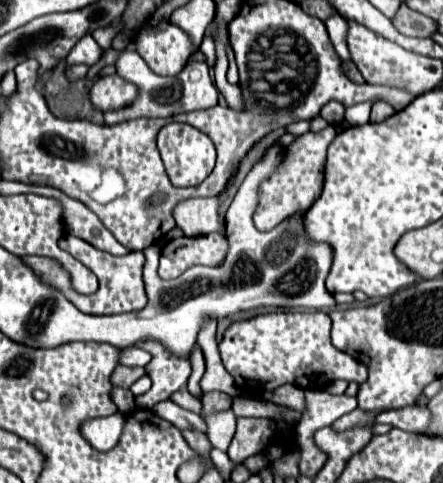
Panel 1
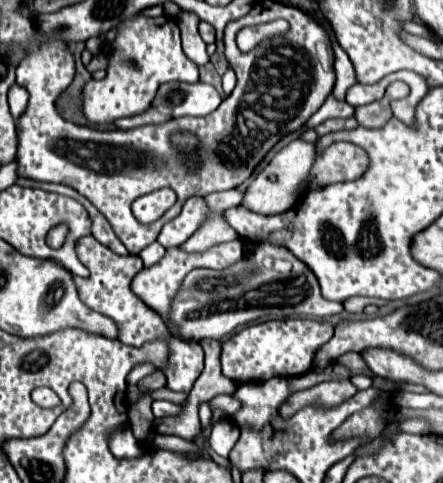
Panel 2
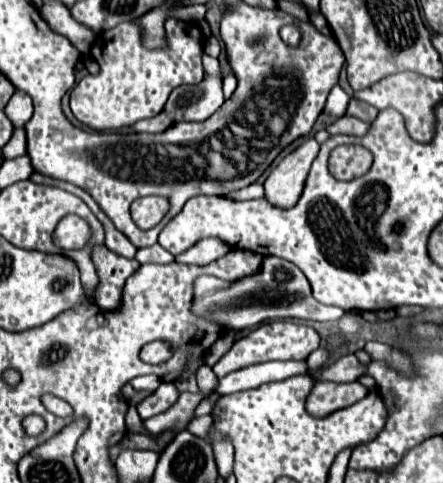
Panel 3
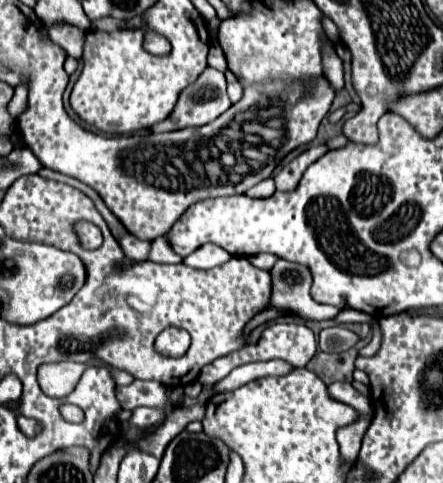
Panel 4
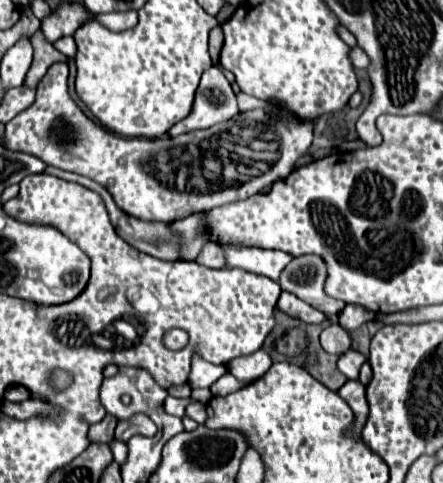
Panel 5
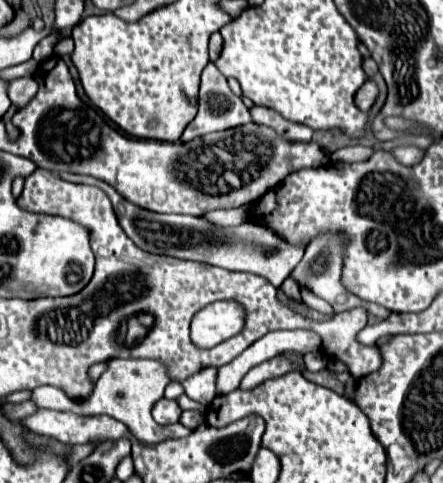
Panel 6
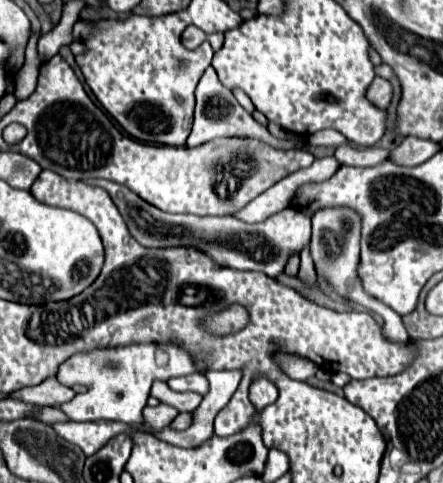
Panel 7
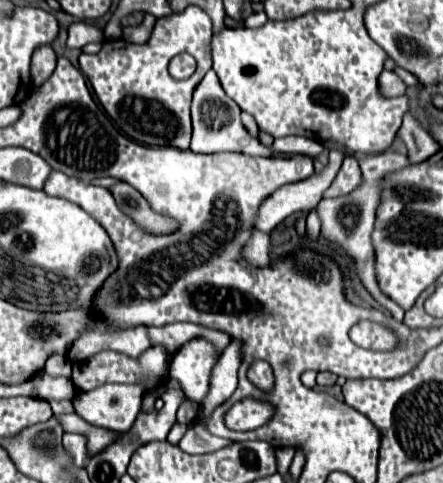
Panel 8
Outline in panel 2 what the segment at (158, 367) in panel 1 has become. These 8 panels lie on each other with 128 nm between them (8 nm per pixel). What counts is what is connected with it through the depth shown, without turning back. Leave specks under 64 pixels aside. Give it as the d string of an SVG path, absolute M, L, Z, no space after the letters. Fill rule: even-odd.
M84 236L76 244L76 252L78 252L80 262L90 270L90 278L78 278L78 276L74 276L74 282L76 282L80 298L92 310L96 310L96 312L100 312L100 314L116 320L118 338L122 340L122 343L140 347L144 342L154 340L154 338L168 338L166 326L160 320L160 316L154 310L150 310L148 306L144 306L144 302L140 302L132 294L132 290L130 290L132 278L144 268L142 260L138 256L132 256L132 254L118 256L110 248L102 246L98 240L94 240L92 236ZM168 338L170 356L166 374L166 388L176 392L190 392L196 378L204 368L204 352L198 342L182 342L176 338Z

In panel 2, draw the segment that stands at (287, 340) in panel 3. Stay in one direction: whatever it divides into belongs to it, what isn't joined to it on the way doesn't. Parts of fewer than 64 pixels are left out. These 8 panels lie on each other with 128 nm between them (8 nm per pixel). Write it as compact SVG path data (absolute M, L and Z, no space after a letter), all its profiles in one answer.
M272 320L252 324L222 344L222 374L234 382L264 382L274 376L298 376L312 368L314 352L334 334L328 322L318 320Z

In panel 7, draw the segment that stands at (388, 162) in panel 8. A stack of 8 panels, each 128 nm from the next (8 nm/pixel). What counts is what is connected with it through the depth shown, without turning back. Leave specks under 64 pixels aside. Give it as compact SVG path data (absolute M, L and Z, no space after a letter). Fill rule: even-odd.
M338 132L338 158L350 166L376 166L390 158L390 152L384 148L354 148ZM322 208L320 212L316 212L312 216L312 242L310 242L310 250L312 250L312 258L316 264L316 270L334 286L334 290L368 308L370 312L376 312L384 318L384 330L388 332L388 338L398 340L398 336L408 334L404 324L402 324L402 316L398 312L394 312L392 308L388 308L384 302L368 296L368 292L364 292L362 284L360 284L360 274L358 274L358 260L360 260L360 214L354 212L352 208Z

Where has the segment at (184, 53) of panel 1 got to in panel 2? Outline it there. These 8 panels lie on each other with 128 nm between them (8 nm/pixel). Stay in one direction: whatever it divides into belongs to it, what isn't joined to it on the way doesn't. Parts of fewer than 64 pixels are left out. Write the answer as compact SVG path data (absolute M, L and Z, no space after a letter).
M136 16L132 20L120 22L116 38L104 44L102 52L110 60L106 68L106 78L90 80L82 88L82 112L92 124L112 124L114 120L146 112L152 106L158 86L164 82L198 80L198 66L188 60L182 50L180 28L172 18L166 16Z

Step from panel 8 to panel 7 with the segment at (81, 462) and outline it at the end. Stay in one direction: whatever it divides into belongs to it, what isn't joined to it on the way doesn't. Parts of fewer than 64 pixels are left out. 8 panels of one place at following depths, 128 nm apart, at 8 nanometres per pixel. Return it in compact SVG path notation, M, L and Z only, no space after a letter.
M98 420L98 422L66 422L66 424L54 424L52 426L66 442L72 442L82 448L86 456L92 456L98 452L108 440L124 432L128 424L122 422L110 422L110 420Z

